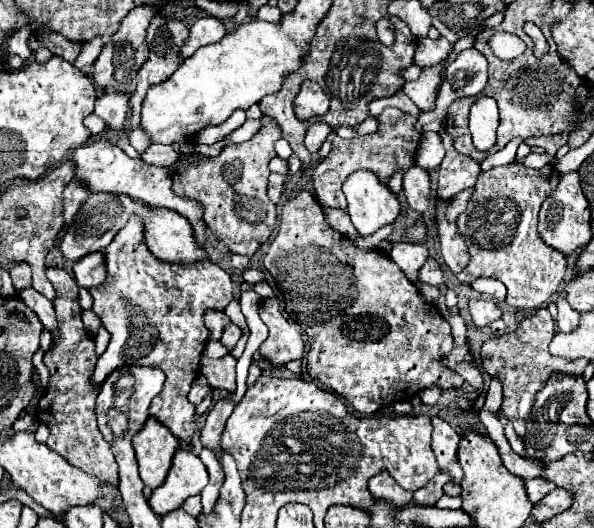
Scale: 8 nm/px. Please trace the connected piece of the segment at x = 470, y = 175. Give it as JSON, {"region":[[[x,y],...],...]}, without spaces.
{"region":[[[441,130],[439,136],[441,136],[441,142],[443,142],[447,154],[439,168],[437,194],[443,200],[451,200],[457,192],[475,186],[475,180],[477,180],[477,174],[481,172],[481,168],[479,168],[479,162],[459,154],[453,148],[453,138],[447,132]]]}

